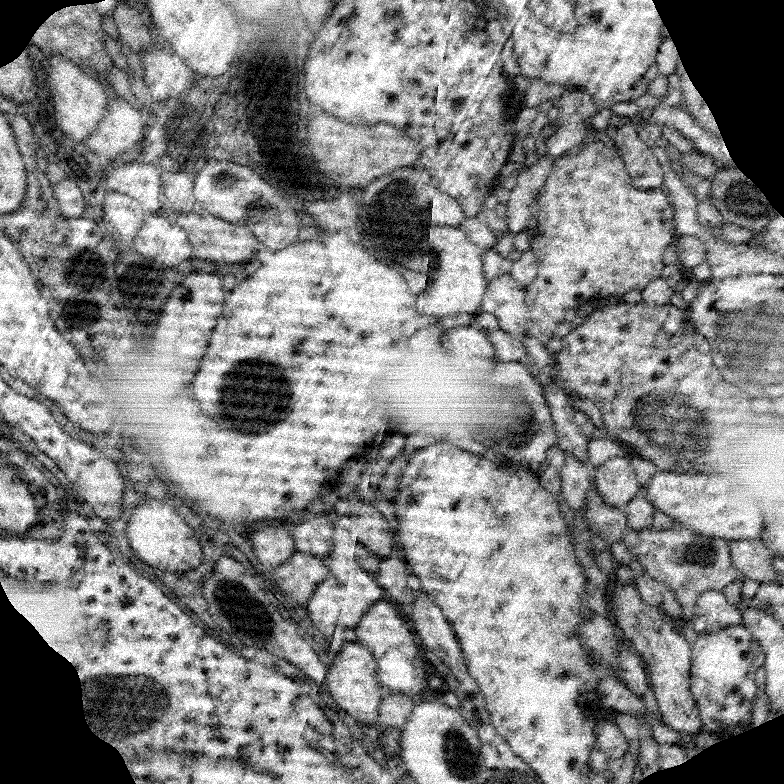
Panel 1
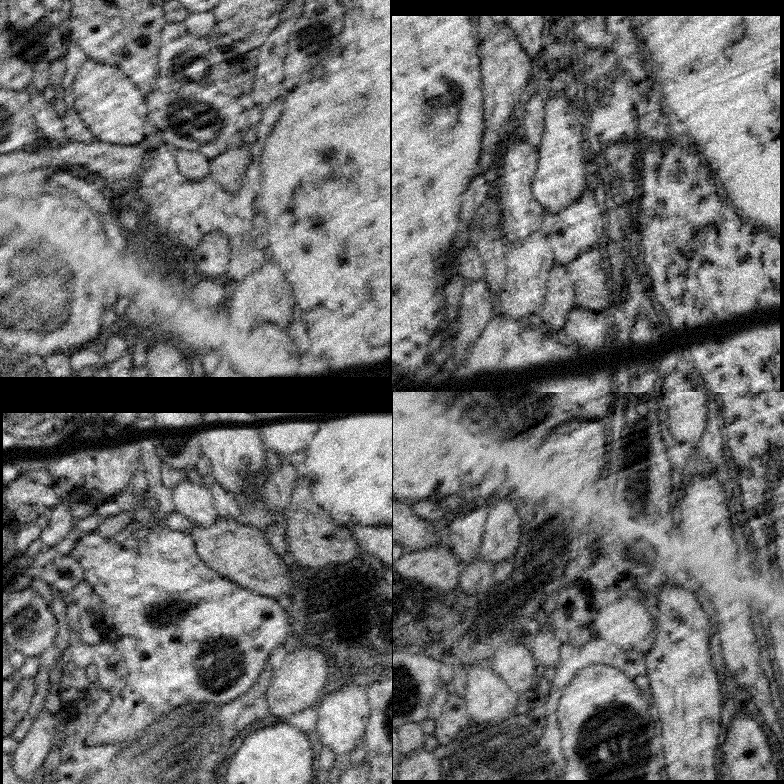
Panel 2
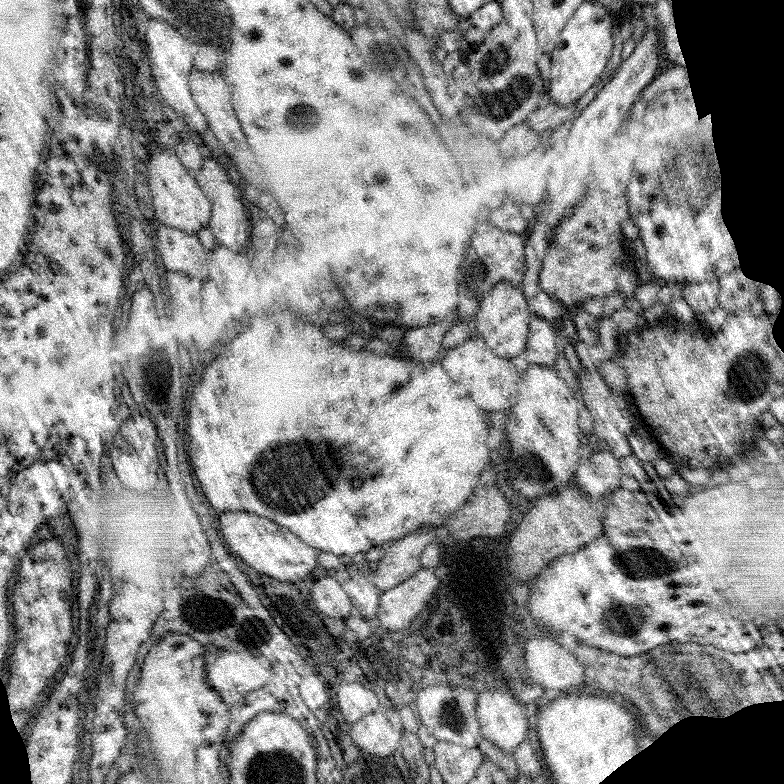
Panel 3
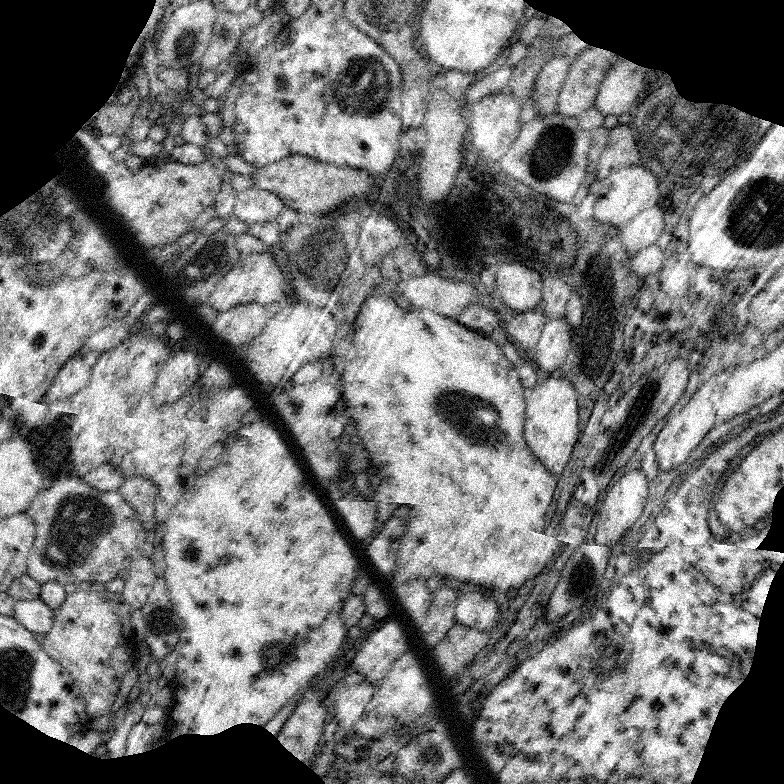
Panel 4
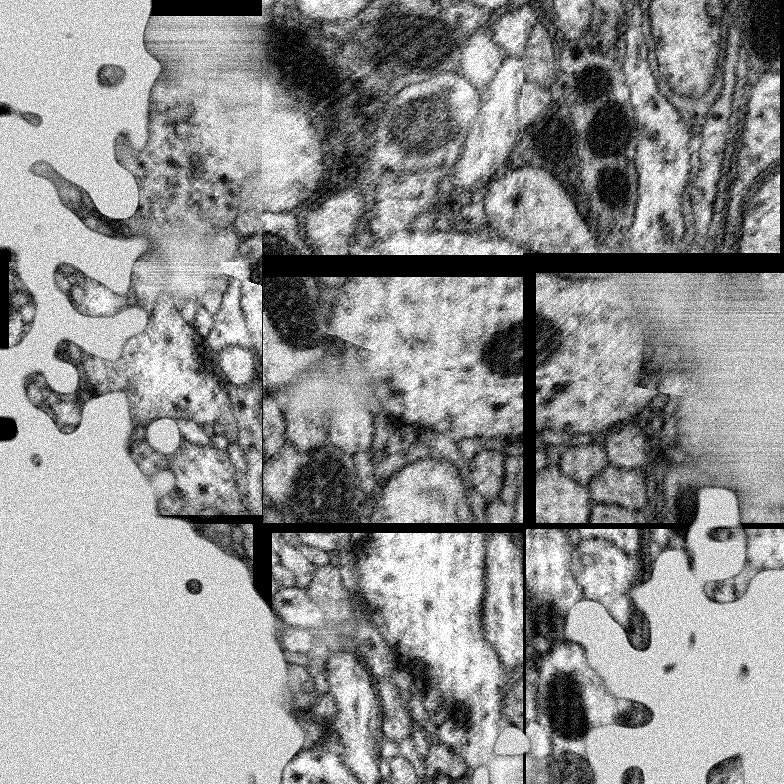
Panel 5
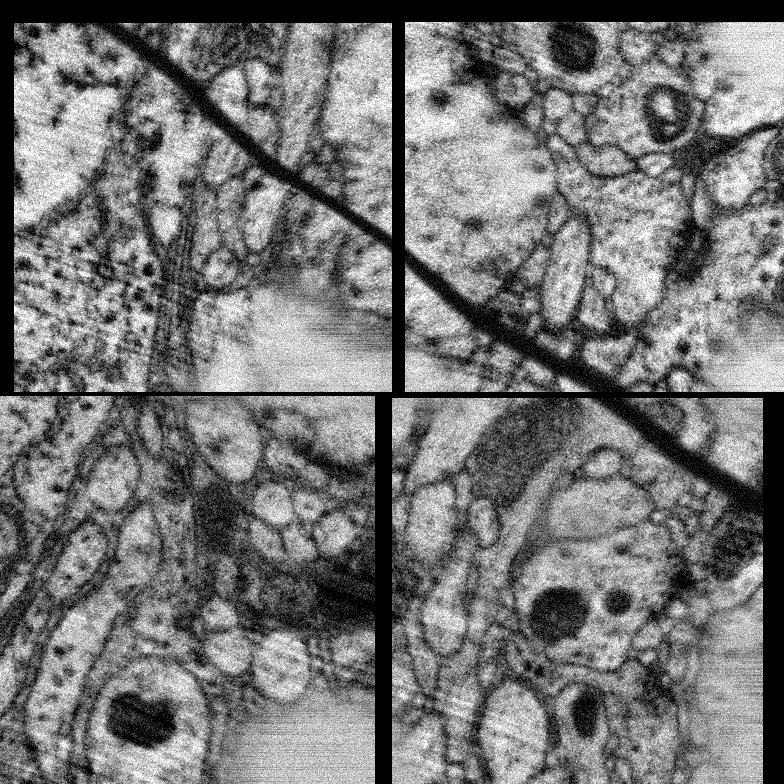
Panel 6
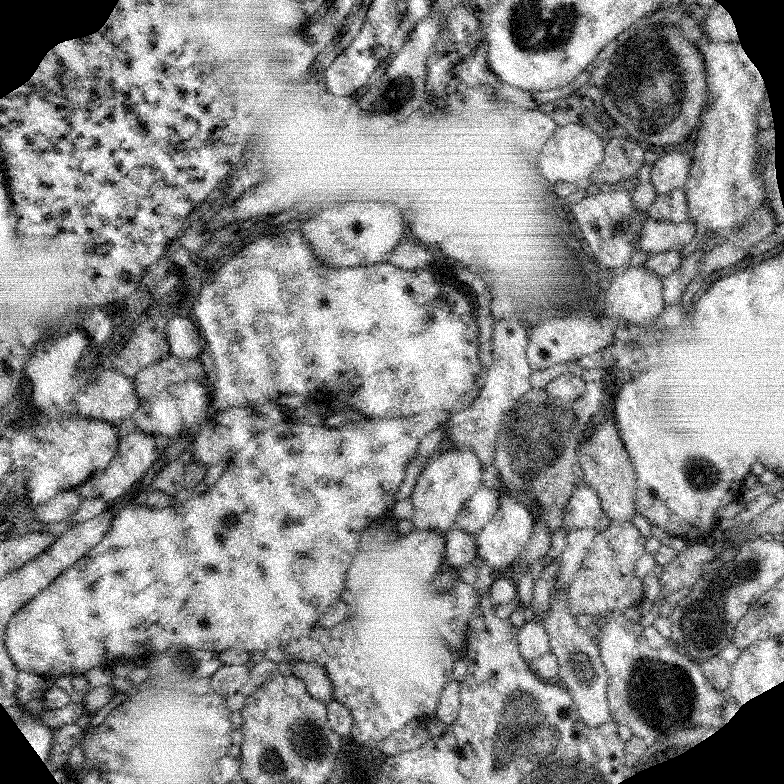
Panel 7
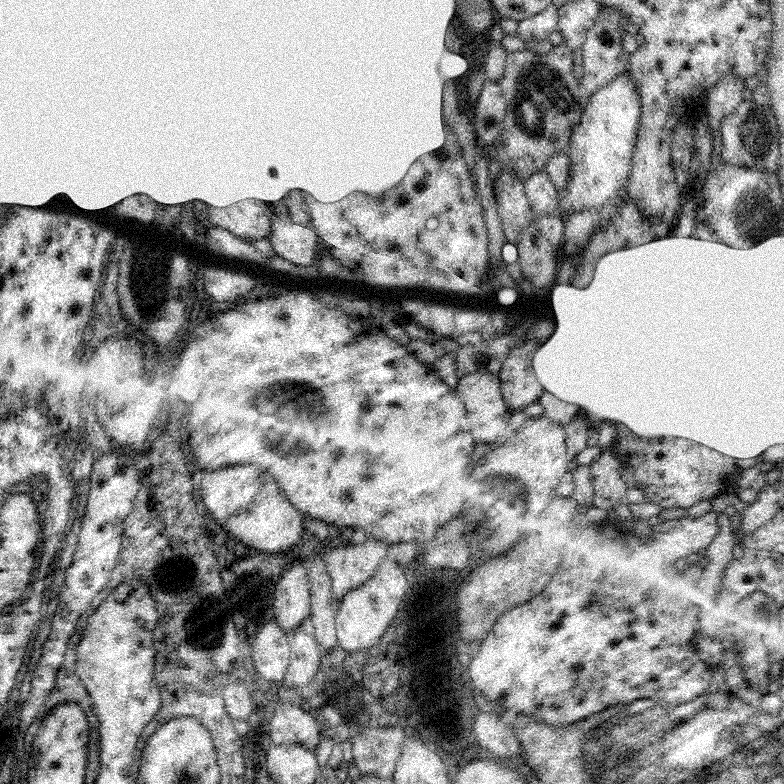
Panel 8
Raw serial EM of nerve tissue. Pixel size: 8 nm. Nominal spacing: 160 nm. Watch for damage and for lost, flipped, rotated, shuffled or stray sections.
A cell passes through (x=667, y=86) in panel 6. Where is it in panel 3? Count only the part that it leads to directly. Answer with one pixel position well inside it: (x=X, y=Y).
(x=502, y=90)

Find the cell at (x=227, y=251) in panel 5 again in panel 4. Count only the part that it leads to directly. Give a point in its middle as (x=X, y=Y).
(x=254, y=205)

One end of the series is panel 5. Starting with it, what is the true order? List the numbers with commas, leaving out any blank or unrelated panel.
5, 1, 8, 3, 2, 4, 7, 6

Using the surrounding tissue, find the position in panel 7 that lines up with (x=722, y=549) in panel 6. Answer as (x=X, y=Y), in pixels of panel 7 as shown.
(x=709, y=577)

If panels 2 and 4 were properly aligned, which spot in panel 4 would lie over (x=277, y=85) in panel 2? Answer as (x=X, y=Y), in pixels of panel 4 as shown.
(x=155, y=580)

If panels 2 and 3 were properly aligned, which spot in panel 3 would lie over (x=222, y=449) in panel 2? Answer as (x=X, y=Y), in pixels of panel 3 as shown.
(x=561, y=400)

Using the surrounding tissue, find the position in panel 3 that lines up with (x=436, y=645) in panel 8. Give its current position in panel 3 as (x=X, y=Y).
(x=484, y=615)

